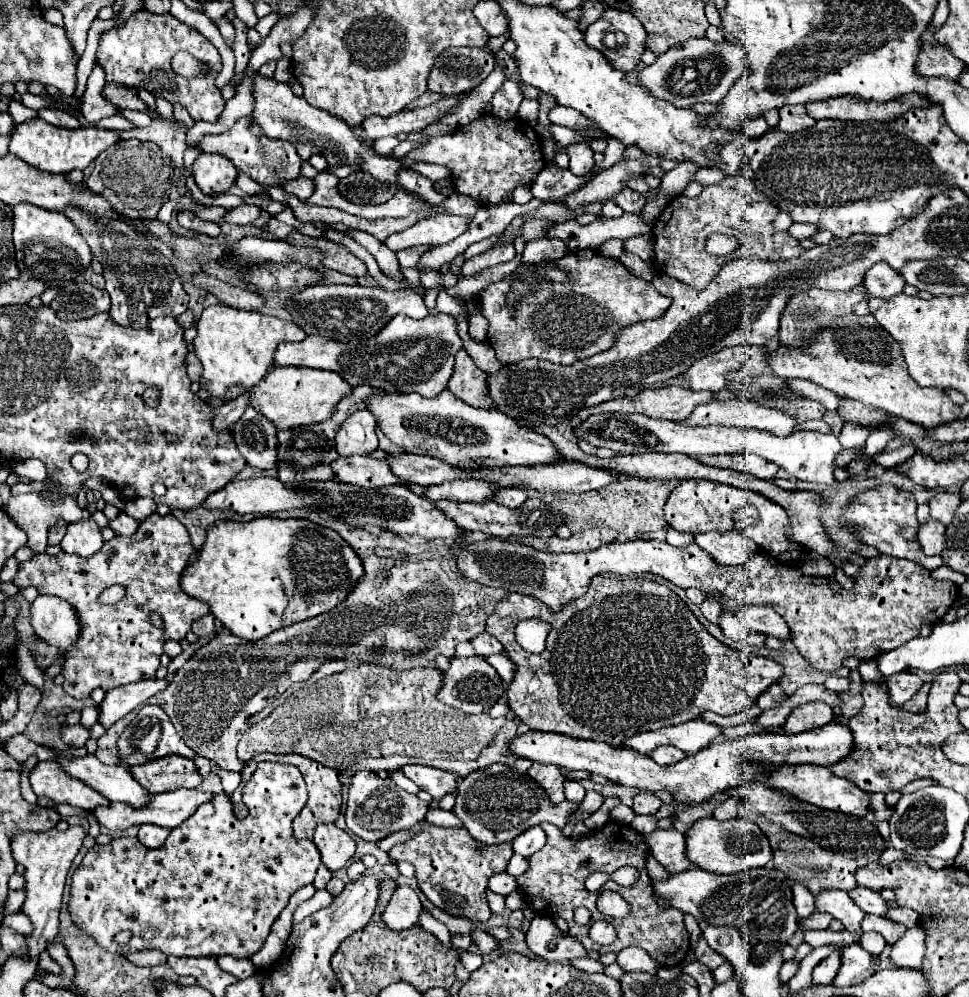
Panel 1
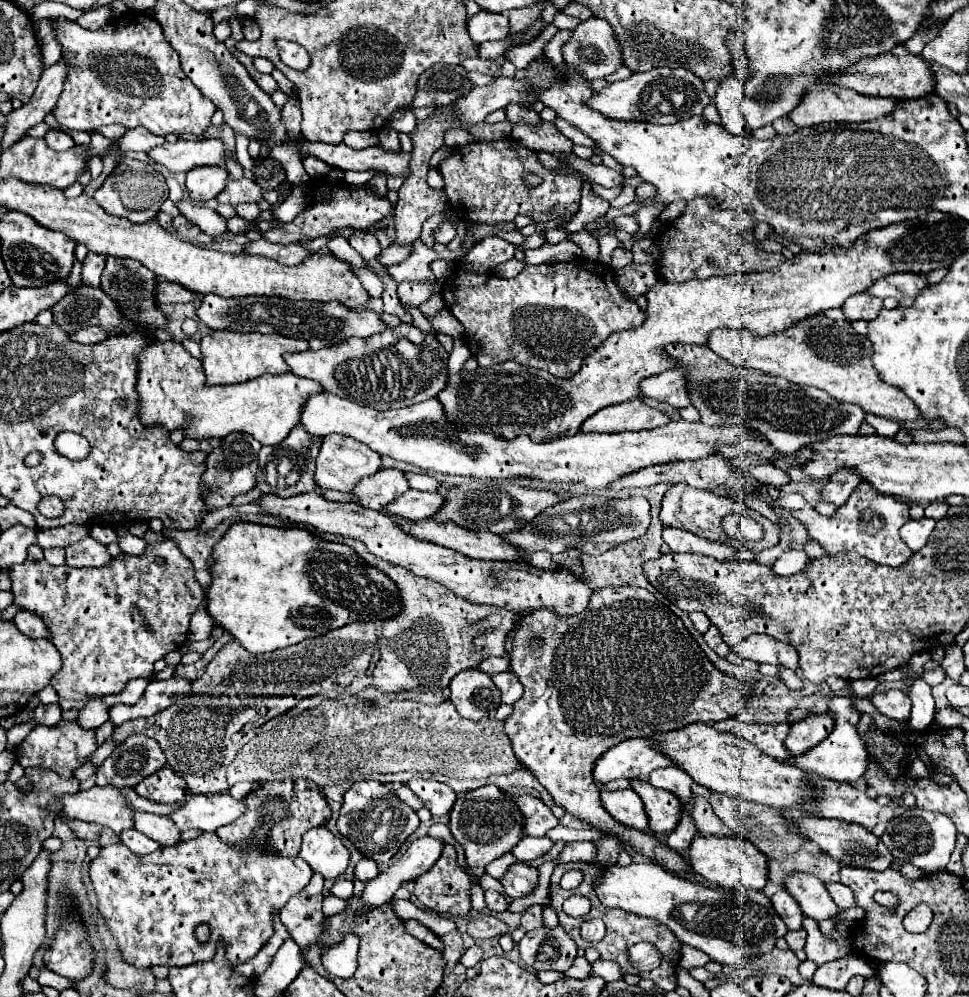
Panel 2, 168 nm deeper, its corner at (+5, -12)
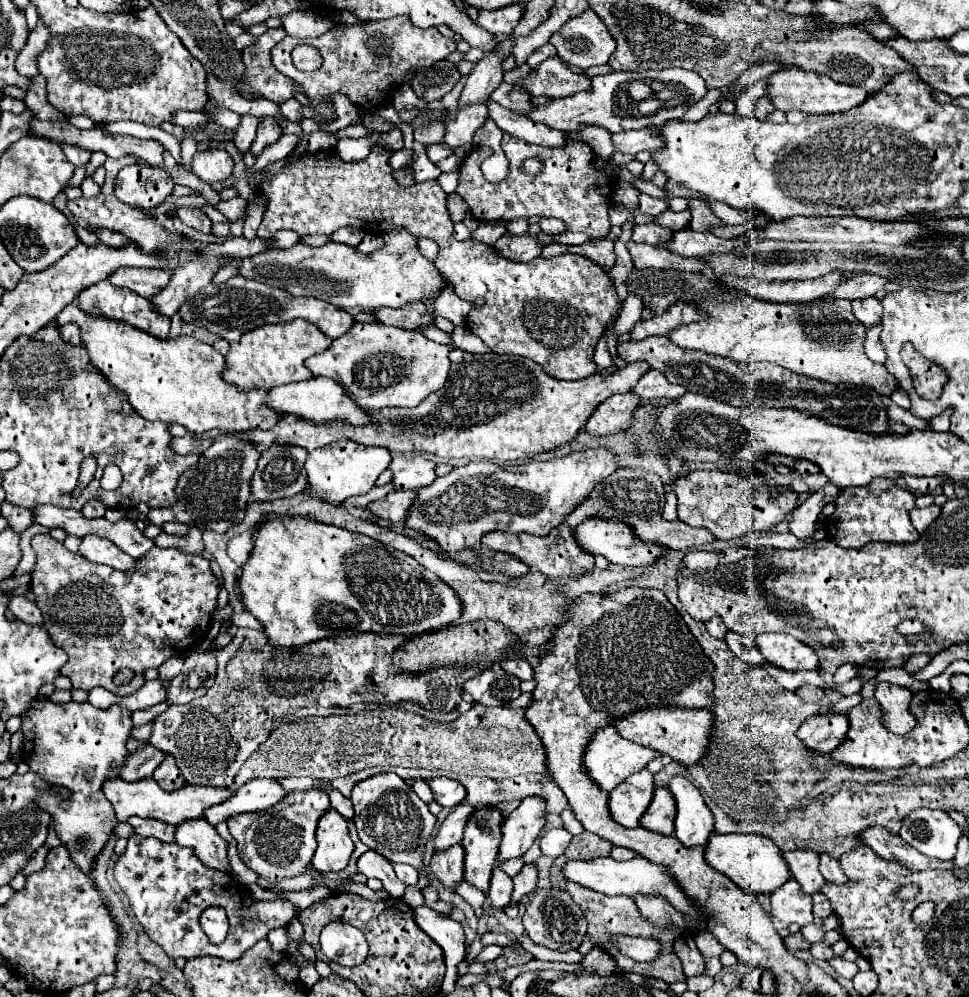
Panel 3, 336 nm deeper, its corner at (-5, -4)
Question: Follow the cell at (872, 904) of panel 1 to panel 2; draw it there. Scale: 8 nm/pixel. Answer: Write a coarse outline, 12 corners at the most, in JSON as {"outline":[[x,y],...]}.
{"outline":[[827,884],[831,898],[841,910],[855,908],[851,888]]}

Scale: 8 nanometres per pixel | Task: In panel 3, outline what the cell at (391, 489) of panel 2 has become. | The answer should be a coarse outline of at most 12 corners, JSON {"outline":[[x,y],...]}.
{"outline":[[399,454],[389,468],[395,490],[429,486],[435,462]]}

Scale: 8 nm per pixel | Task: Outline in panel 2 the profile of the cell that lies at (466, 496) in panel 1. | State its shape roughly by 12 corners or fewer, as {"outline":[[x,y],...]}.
{"outline":[[407,490],[385,510],[407,520],[439,512],[445,496]]}

